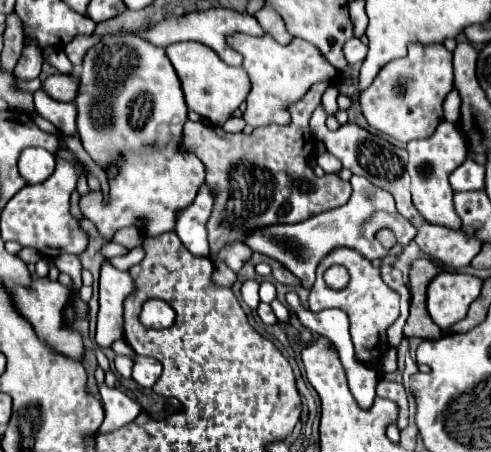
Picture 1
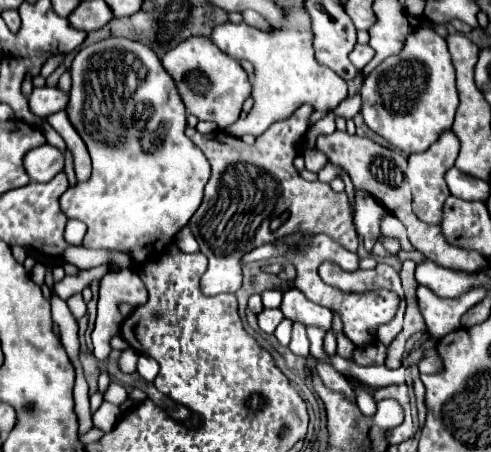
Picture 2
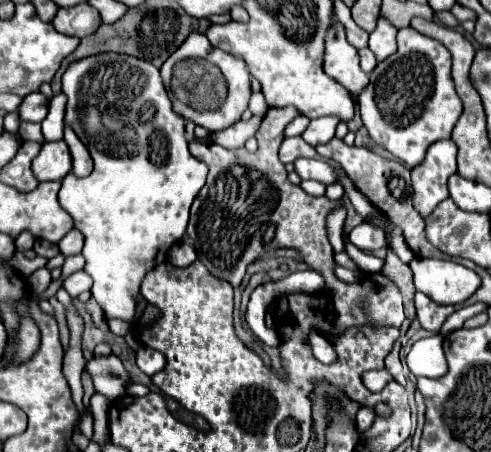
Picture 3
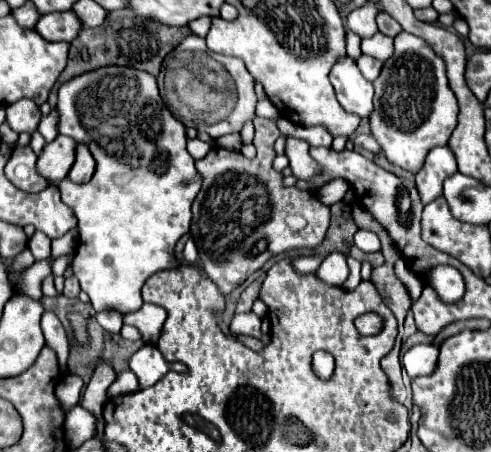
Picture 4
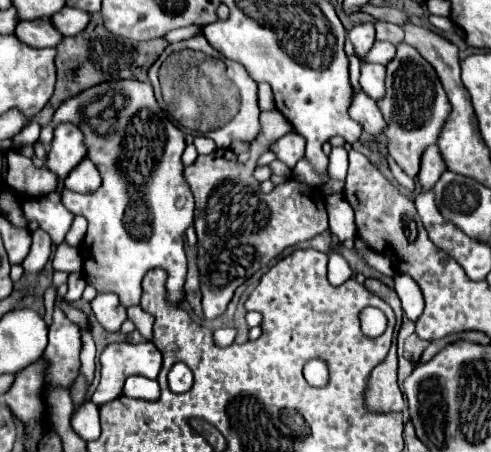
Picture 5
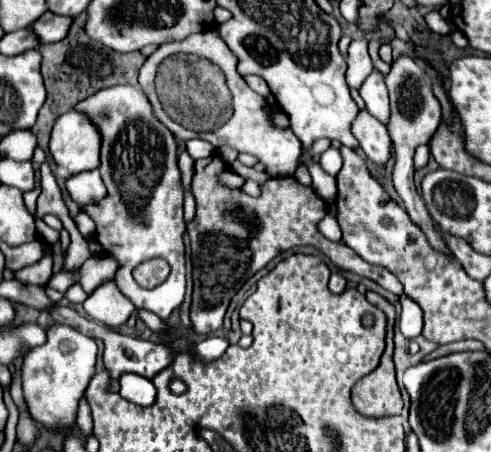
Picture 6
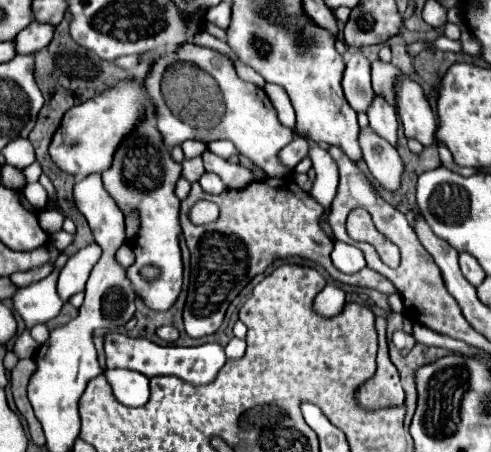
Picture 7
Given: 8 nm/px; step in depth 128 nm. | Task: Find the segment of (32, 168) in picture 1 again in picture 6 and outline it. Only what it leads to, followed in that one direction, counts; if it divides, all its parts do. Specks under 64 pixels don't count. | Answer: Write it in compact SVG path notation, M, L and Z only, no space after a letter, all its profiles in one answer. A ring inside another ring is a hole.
M80 112L62 114L50 138L50 154L58 168L68 174L86 172L100 164L100 134L96 126Z

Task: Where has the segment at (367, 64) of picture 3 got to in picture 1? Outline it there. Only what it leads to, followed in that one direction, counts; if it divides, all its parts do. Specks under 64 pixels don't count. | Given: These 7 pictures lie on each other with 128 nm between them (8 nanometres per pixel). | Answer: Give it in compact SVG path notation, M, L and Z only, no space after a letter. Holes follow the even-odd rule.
M352 38L348 40L348 44L344 44L344 58L354 64L354 62L362 62L366 58L366 46L358 40L358 38Z

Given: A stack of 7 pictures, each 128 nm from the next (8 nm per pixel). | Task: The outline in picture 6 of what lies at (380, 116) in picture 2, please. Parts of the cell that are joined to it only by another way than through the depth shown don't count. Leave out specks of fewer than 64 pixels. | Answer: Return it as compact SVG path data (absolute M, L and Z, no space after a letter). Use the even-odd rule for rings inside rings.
M400 56L398 60L392 62L390 72L386 74L386 86L390 90L390 120L388 120L388 132L394 144L394 188L400 194L402 200L410 200L404 202L406 212L412 216L412 220L424 230L424 234L428 236L428 242L440 250L440 252L450 252L444 244L444 240L440 238L440 234L432 228L432 218L428 216L428 210L424 206L422 196L416 192L414 186L414 152L420 144L428 144L432 138L432 134L438 129L438 124L442 120L442 106L438 102L438 98L432 92L432 78L428 76L428 72L422 68L422 64L416 58L410 56Z

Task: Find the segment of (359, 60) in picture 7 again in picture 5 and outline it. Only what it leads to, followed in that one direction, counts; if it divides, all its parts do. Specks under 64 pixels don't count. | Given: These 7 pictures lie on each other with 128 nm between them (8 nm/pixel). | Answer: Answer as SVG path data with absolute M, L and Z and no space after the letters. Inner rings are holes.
M360 22L348 32L350 42L356 46L356 56L362 58L374 44L374 24L372 22Z

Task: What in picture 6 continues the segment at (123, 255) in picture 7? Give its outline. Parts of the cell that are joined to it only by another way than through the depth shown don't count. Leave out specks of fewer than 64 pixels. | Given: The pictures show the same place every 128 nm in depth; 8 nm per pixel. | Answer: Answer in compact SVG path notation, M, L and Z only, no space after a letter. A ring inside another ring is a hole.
M92 256L80 266L80 284L86 294L90 294L96 286L104 284L104 280L112 280L118 270L118 264L110 256Z

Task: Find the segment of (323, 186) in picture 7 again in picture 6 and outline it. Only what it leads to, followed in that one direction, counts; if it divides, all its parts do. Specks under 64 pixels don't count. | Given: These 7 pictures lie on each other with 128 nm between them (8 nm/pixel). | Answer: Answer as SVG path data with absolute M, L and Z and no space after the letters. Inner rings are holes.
M330 147L324 152L319 160L319 163L330 176L336 176L342 168L342 156L338 152L338 148Z

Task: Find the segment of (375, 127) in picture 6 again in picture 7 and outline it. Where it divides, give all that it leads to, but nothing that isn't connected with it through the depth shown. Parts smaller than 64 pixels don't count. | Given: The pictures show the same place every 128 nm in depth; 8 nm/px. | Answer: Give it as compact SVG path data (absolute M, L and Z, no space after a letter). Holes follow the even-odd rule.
M360 128L360 136L358 136L360 148L362 148L362 156L368 164L368 170L372 172L372 176L388 190L394 192L400 182L402 182L402 160L396 152L396 148L392 148L392 144L380 140L380 136L376 136L376 132L372 132L372 128Z

